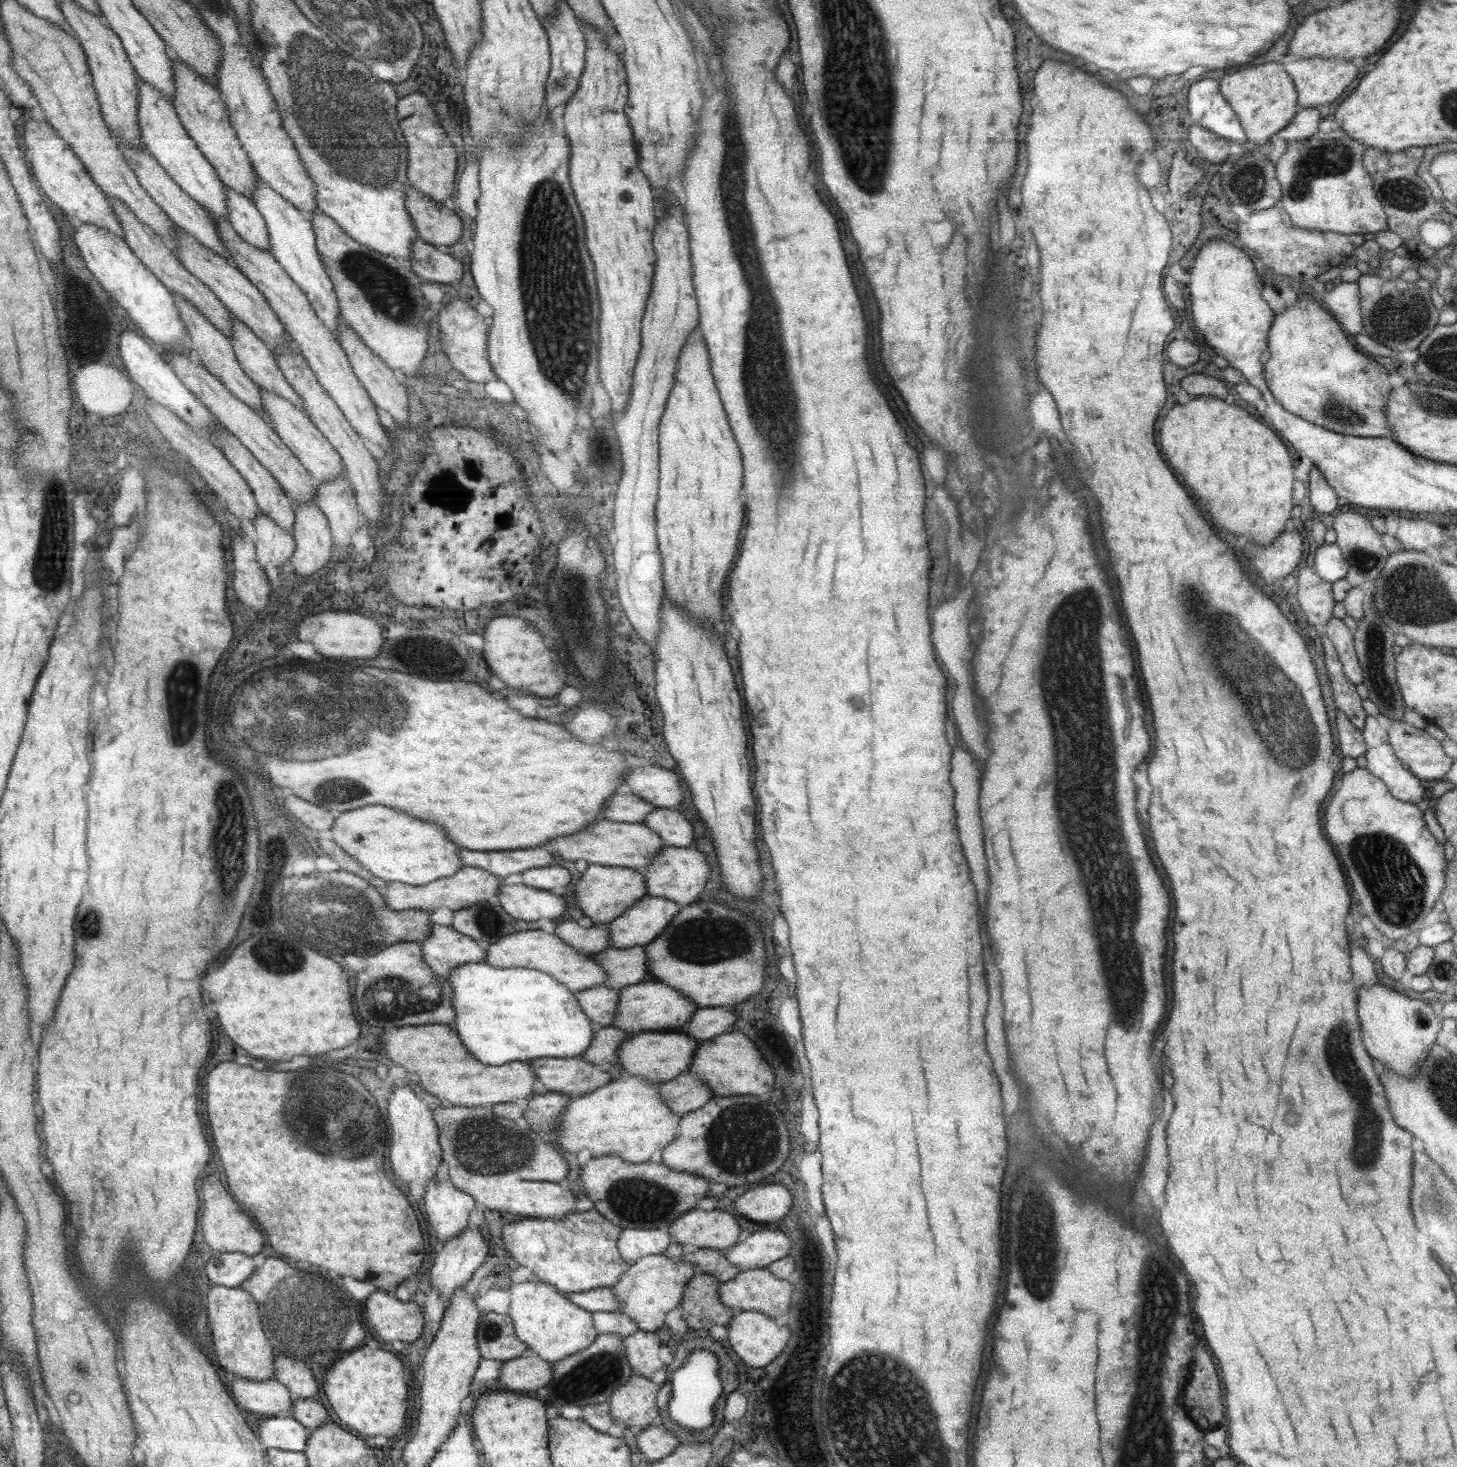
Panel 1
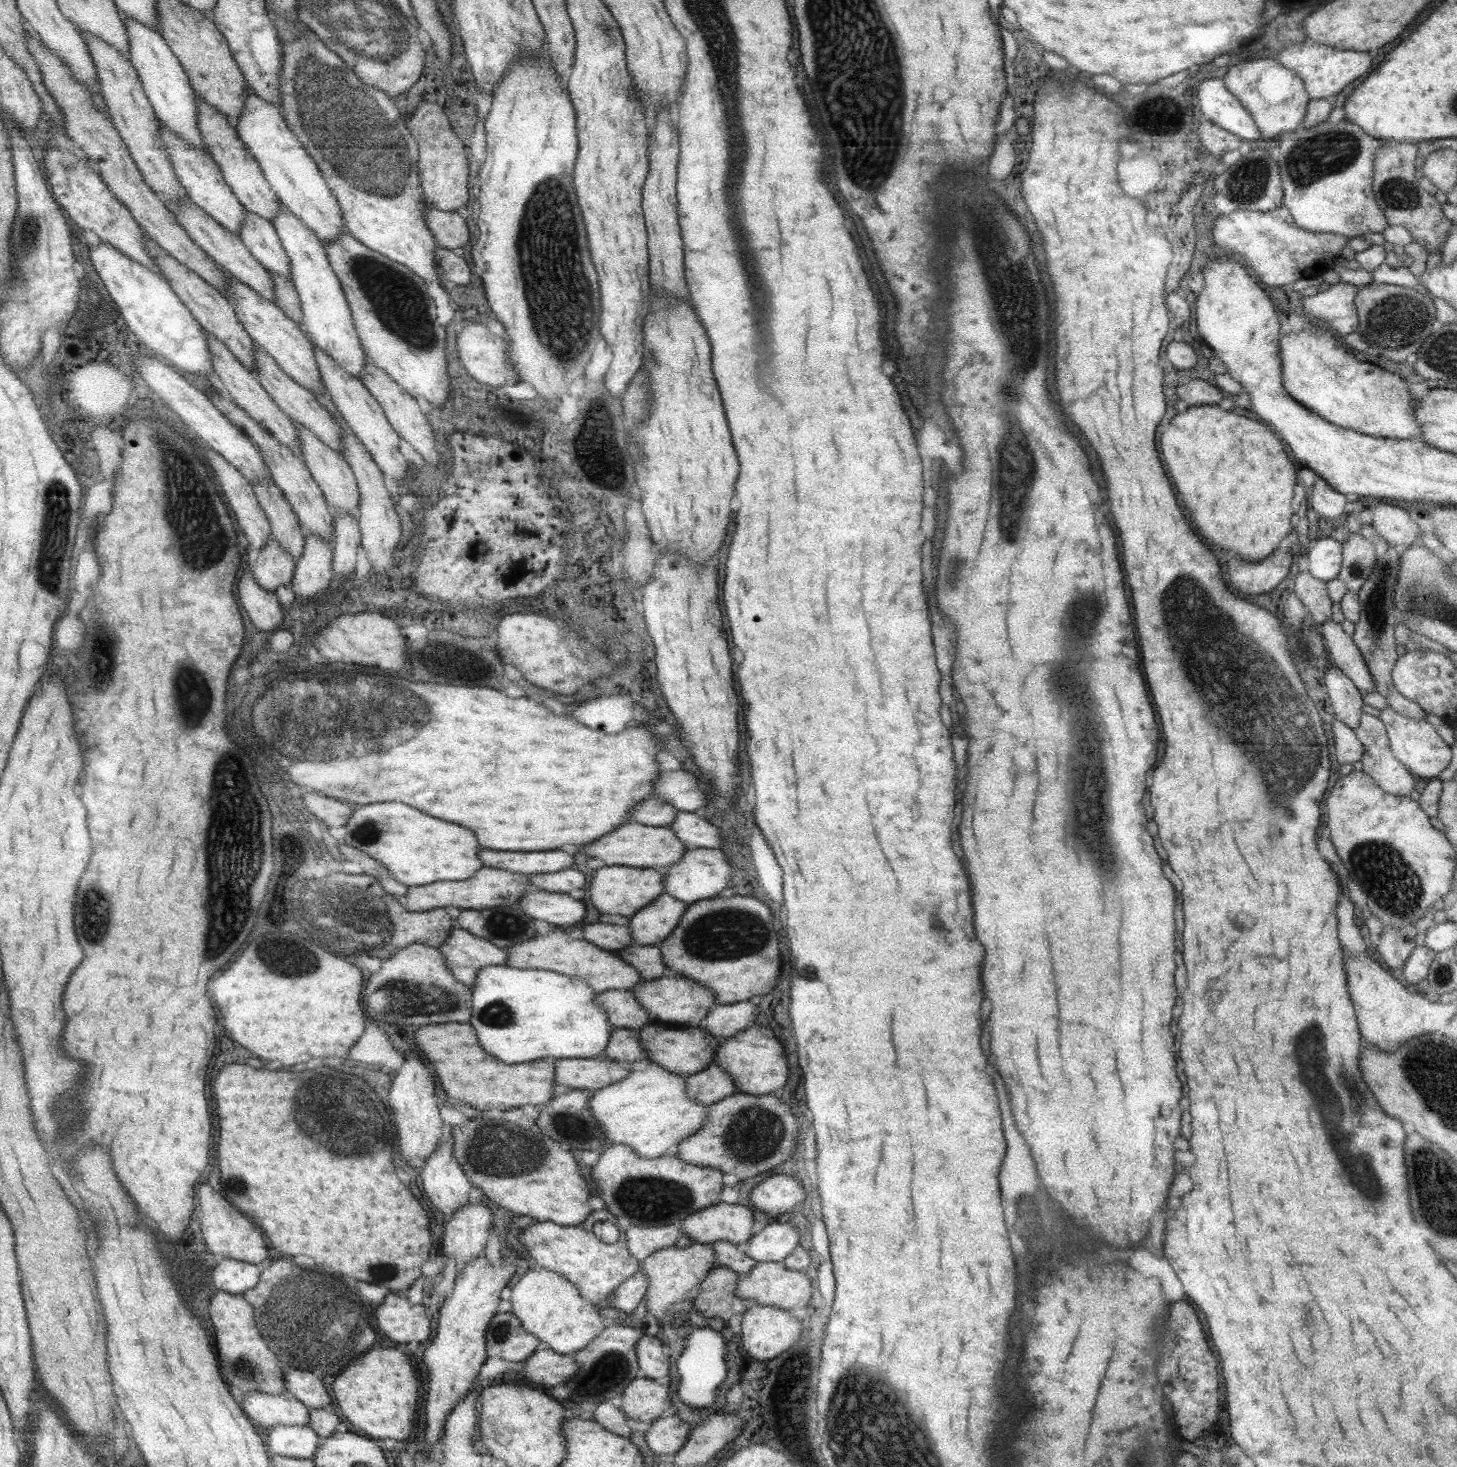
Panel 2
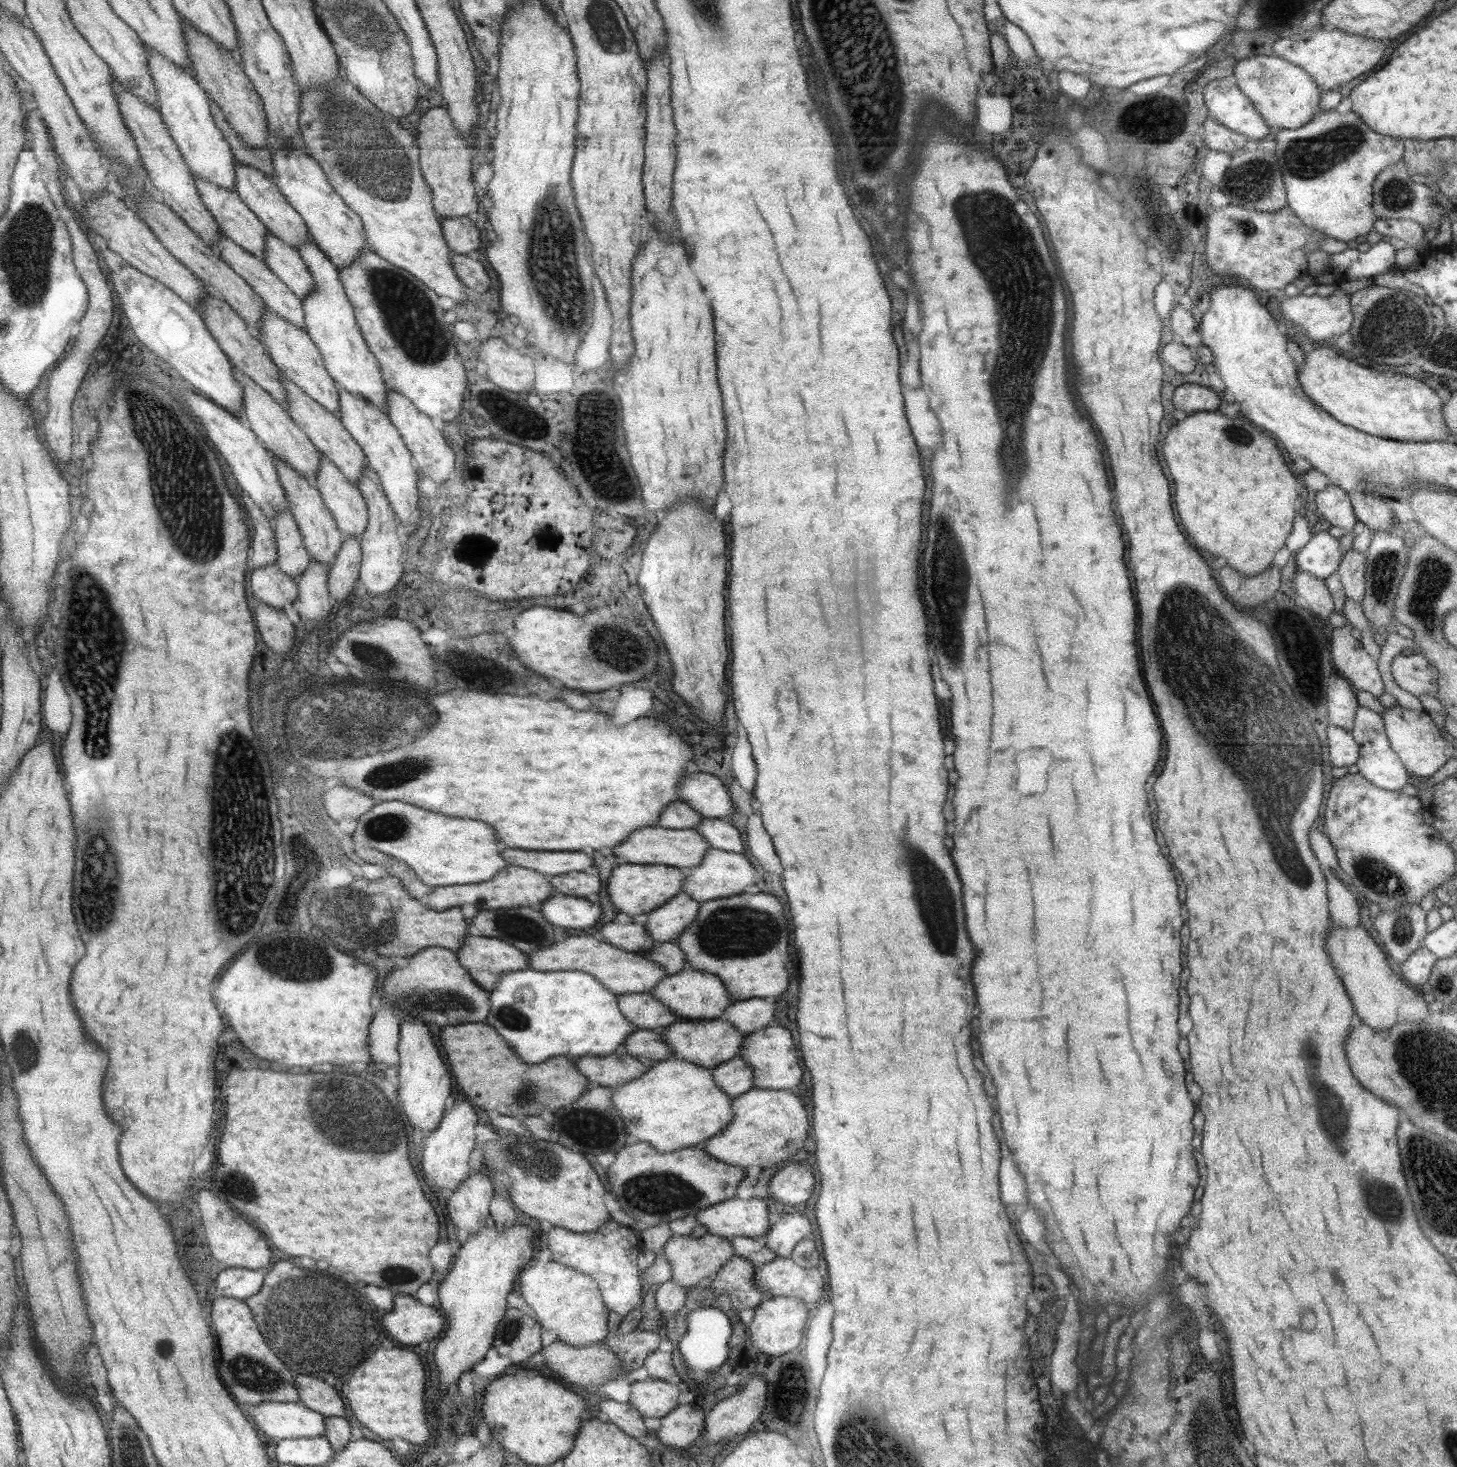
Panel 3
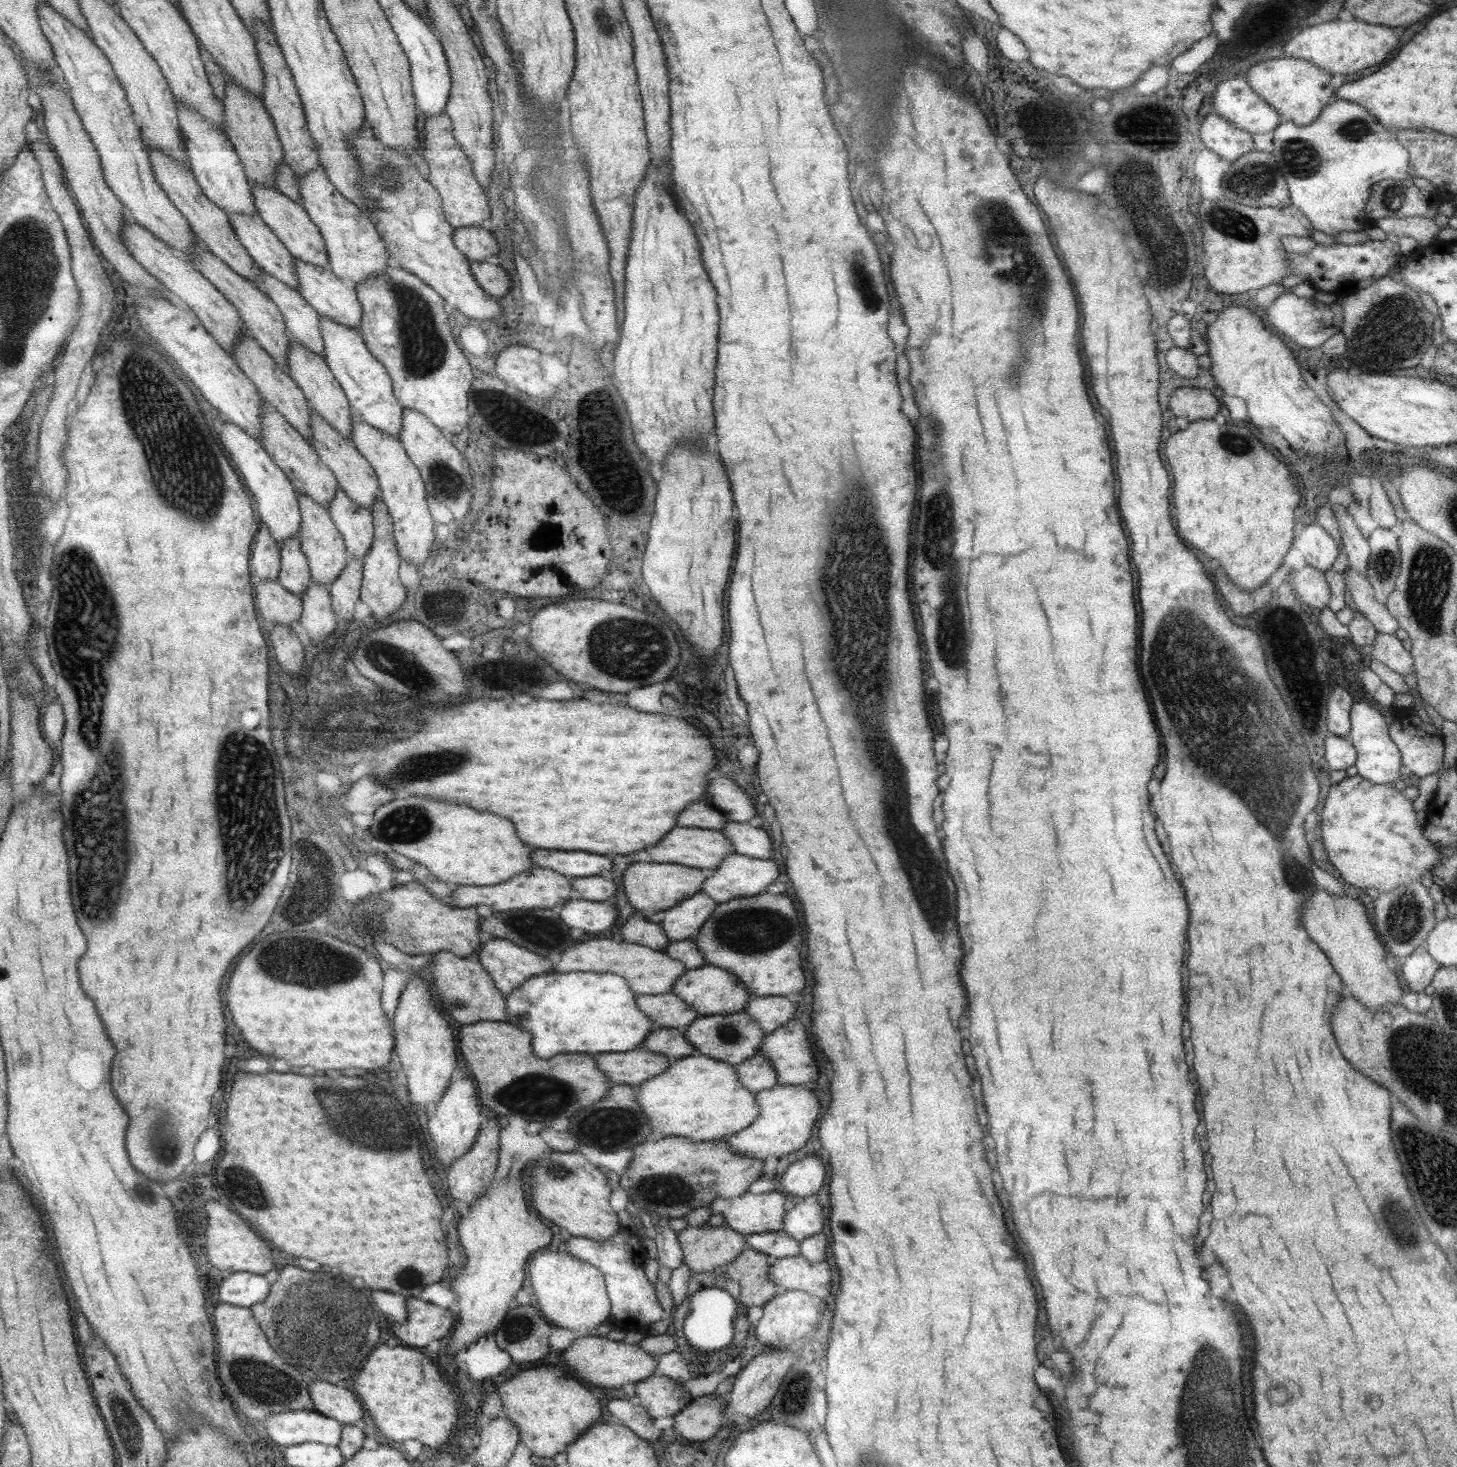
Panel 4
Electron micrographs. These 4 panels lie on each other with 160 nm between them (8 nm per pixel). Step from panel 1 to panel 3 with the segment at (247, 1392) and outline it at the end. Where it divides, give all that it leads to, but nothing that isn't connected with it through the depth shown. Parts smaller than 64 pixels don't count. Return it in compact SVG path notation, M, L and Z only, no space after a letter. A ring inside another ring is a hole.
M265 1401L248 1406L250 1418L261 1432L275 1441L279 1439L324 1436L323 1415L303 1403Z

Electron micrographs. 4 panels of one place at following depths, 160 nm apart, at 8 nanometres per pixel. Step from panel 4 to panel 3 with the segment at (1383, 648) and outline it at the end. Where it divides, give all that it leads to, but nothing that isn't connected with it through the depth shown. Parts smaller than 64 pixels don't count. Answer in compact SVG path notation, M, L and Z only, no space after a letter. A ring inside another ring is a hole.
M1396 655L1390 664L1390 672L1395 684L1414 697L1437 694L1438 672L1423 655Z

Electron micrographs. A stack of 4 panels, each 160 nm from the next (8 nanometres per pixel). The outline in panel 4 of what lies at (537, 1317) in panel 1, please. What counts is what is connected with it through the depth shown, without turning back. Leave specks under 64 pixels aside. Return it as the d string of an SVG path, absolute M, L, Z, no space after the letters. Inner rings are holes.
M561 1248L557 1252L544 1251L544 1249L535 1252L526 1264L526 1278L535 1295L538 1310L544 1319L555 1327L583 1330L587 1334L595 1330L610 1315L610 1300L605 1292L602 1274L591 1264L577 1260L565 1250L561 1251Z

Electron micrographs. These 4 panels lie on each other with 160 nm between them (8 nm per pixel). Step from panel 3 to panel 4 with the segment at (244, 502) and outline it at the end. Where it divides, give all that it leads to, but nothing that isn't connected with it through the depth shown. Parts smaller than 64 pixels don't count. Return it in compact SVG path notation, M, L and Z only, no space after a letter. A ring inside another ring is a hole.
M259 523L254 539L255 543L250 546L248 562L250 573L259 580L276 580L280 569L279 543L263 523Z

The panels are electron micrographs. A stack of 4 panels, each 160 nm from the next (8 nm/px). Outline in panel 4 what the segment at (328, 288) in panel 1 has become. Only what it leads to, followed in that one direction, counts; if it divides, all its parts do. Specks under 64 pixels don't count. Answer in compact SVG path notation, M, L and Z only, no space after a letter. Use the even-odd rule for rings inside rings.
M319 315L318 329L323 341L324 361L343 389L353 413L359 414L360 418L372 427L397 437L401 426L402 406L392 393L391 379L385 367L369 353L360 333L353 327Z

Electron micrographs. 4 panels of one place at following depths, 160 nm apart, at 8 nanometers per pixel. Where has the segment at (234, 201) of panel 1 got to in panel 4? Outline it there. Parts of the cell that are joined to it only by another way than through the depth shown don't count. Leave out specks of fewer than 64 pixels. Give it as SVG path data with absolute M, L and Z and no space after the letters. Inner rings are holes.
M292 258L295 268L295 279L297 281L294 288L307 304L310 304L319 315L332 318L336 323L353 327L358 332L361 318L361 305L356 297L354 289L345 287L340 278L335 277L327 267L315 266L304 263L301 259Z

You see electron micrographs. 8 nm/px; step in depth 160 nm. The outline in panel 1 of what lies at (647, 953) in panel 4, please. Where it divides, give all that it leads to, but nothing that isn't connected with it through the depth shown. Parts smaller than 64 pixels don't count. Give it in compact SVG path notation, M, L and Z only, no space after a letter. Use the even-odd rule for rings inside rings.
M541 930L513 932L513 934L498 938L493 944L485 945L485 949L486 955L482 960L485 964L493 968L531 968L545 972L572 993L601 985L604 982L603 968L595 964L589 955L575 952L552 932L541 932Z

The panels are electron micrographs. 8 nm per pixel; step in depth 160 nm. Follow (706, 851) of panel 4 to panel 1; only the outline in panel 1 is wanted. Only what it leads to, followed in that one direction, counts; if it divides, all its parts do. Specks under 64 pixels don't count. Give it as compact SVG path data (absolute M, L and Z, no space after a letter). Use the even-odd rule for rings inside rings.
M599 818L595 819L591 826L583 828L581 832L575 832L571 836L559 836L555 840L549 840L547 844L553 846L555 854L563 860L571 860L571 862L585 860L588 864L632 868L640 871L655 855L658 855L658 850L664 847L660 836L642 823L611 822Z

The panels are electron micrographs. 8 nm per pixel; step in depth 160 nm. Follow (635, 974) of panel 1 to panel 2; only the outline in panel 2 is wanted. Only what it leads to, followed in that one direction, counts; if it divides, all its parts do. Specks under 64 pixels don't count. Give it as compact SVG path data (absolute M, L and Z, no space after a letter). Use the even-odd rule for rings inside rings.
M631 944L618 948L613 953L623 962L635 968L643 981L656 979L669 973L656 945L639 946Z

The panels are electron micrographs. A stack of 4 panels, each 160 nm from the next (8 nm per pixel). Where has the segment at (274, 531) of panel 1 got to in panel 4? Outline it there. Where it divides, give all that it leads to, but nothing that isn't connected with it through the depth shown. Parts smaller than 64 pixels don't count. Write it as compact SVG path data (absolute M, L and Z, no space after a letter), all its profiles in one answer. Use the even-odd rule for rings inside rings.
M260 580L253 584L254 603L265 621L290 625L302 611L299 595L284 589L276 580Z

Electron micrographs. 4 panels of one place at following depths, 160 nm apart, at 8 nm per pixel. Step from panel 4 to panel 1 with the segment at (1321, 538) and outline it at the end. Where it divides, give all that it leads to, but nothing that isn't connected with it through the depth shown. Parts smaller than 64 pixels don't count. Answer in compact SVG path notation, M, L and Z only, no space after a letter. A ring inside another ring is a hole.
M1323 543L1316 549L1312 568L1321 580L1332 583L1345 578L1348 564L1335 543Z

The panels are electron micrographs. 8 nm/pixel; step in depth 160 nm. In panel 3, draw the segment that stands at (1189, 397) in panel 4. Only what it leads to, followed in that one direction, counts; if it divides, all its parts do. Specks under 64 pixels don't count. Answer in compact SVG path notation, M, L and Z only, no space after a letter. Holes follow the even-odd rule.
M1180 382L1172 394L1174 408L1183 410L1187 415L1199 411L1214 411L1219 406L1219 400L1219 396L1209 387L1193 383Z

